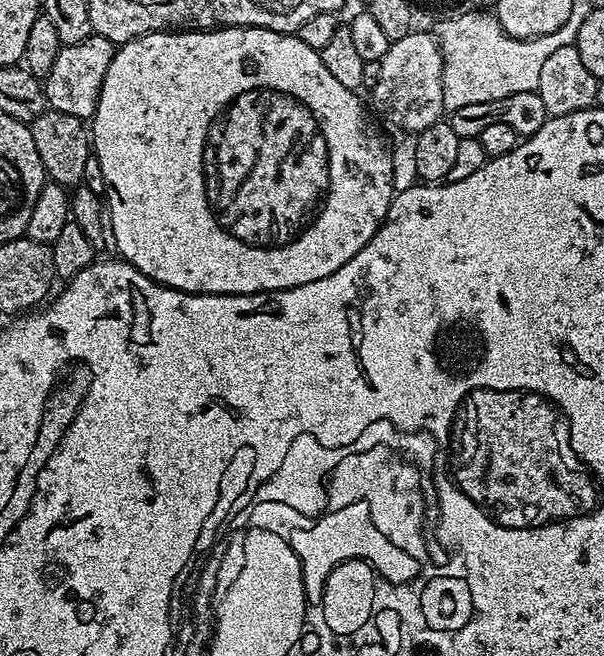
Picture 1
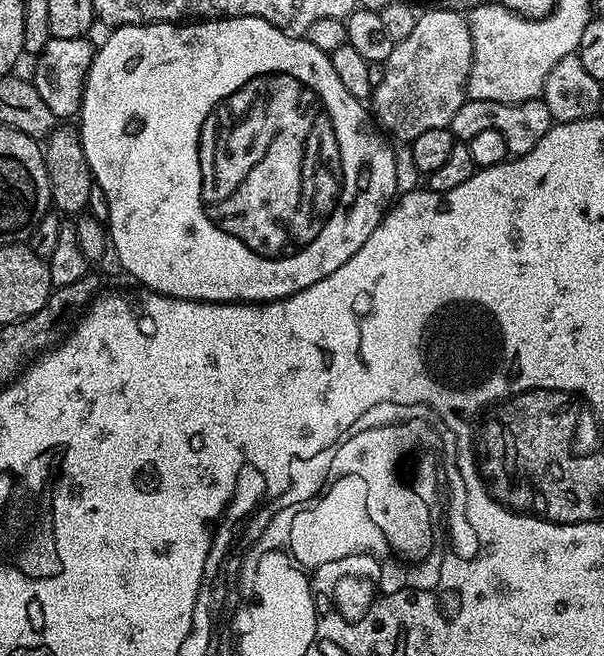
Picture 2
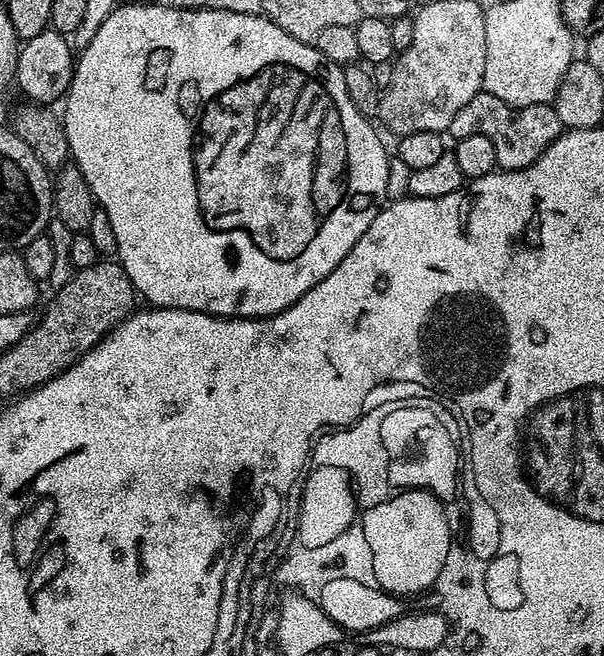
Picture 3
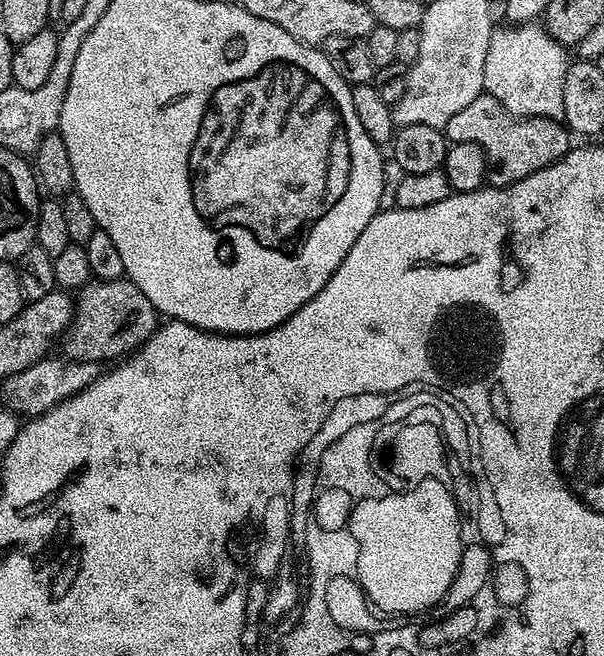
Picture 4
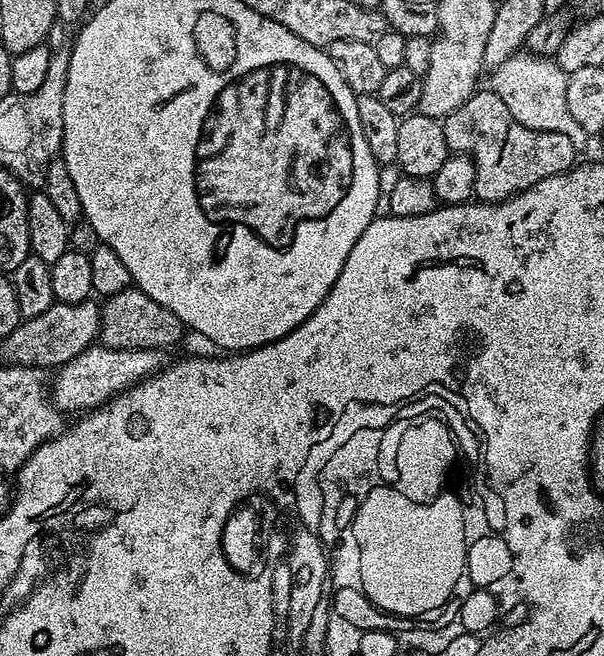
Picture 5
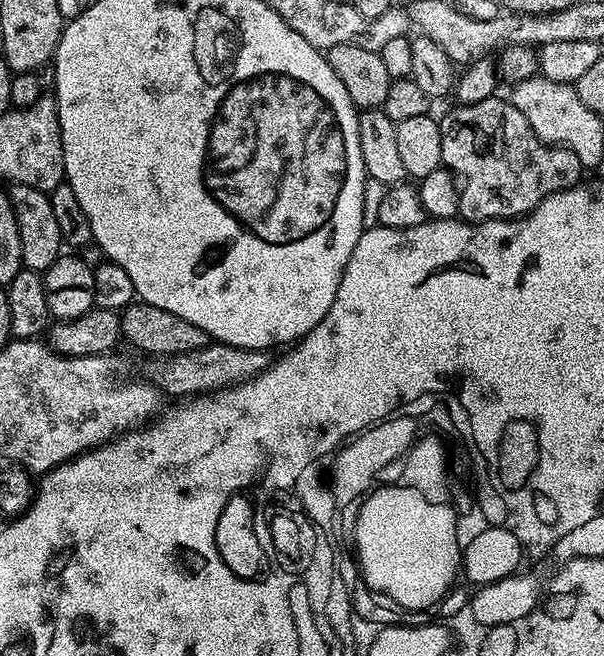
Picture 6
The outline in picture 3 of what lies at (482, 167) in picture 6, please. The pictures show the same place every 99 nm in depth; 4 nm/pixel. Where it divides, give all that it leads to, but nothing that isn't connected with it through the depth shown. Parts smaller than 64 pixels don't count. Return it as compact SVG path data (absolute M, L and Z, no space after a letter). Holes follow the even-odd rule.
M481 91L454 114L454 122L450 122L447 135L452 138L469 136L470 134L486 134L490 142L494 142L497 169L509 172L522 170L530 166L559 138L562 125L555 107L552 104L535 104L525 108L511 108L502 98L494 98L494 94Z

